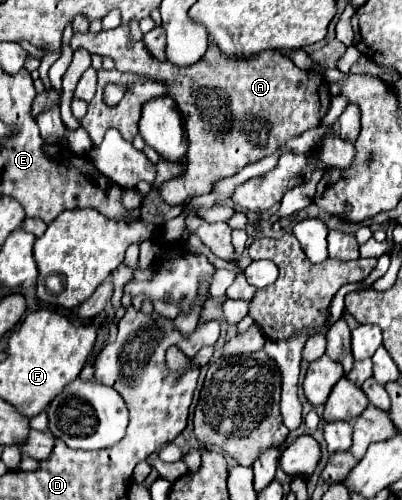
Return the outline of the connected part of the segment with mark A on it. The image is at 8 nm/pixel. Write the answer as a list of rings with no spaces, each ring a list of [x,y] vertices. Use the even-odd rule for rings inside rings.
[[[119,26],[115,30],[101,30],[99,34],[93,34],[91,30],[85,34],[73,32],[71,48],[73,50],[85,48],[89,54],[109,56],[115,60],[115,68],[121,72],[135,72],[139,76],[155,78],[155,80],[161,80],[167,84],[169,96],[177,102],[177,108],[183,116],[183,124],[185,124],[185,132],[187,132],[187,140],[189,140],[189,150],[187,150],[189,164],[187,164],[185,176],[167,180],[159,188],[161,200],[169,206],[179,206],[189,196],[209,194],[209,190],[213,188],[213,184],[217,180],[235,176],[243,166],[259,162],[261,158],[275,152],[287,140],[301,136],[309,128],[319,126],[323,114],[327,112],[329,102],[331,102],[329,88],[319,72],[299,70],[289,58],[285,58],[279,52],[261,52],[261,56],[235,58],[235,56],[223,56],[223,52],[219,52],[219,46],[209,42],[203,60],[199,60],[193,66],[179,68],[171,62],[157,64],[157,60],[145,48],[143,40],[131,44],[129,26]]]

